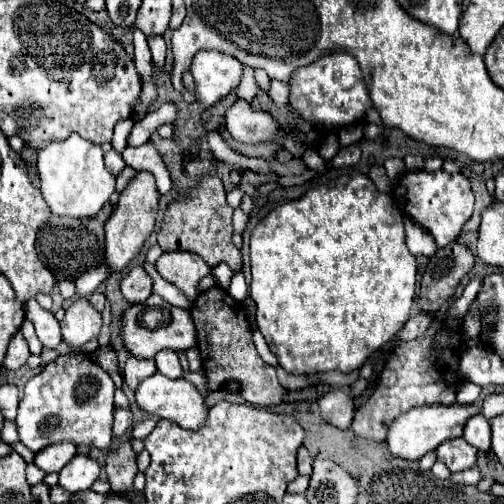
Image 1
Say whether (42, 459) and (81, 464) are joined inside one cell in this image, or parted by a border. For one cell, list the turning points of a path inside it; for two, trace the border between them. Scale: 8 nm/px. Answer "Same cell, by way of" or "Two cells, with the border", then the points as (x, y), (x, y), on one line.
Two cells, with the border (58, 473), (71, 461), (71, 458), (73, 458), (73, 456), (76, 456), (76, 453), (78, 453)

